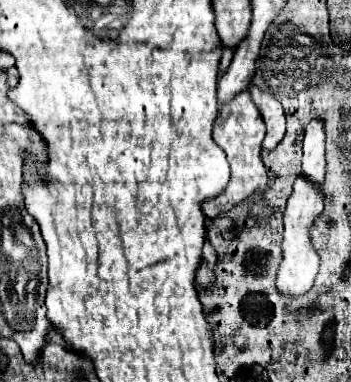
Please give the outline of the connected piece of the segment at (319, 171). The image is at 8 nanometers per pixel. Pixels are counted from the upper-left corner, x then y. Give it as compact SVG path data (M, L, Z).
M313 119L305 129L303 175L315 183L321 183L325 177L325 139L325 123L321 119Z

